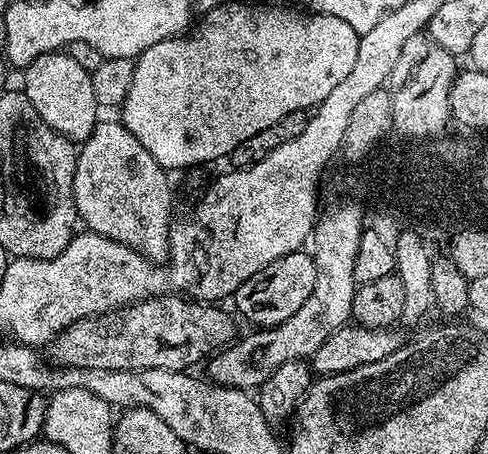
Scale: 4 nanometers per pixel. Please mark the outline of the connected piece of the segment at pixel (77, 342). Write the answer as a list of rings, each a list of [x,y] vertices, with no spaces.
[[[173,292],[158,294],[156,298],[130,302],[128,306],[120,306],[105,314],[75,320],[75,324],[53,337],[47,354],[56,365],[71,368],[184,371],[193,368],[189,366],[195,365],[200,358],[208,359],[234,341],[234,315],[217,306],[220,305],[186,300]]]

